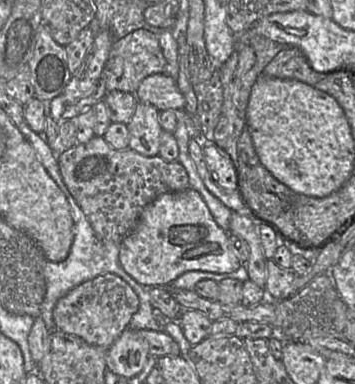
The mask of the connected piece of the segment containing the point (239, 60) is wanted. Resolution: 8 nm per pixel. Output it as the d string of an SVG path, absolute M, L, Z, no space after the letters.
M253 27L236 37L234 49L230 57L215 70L212 77L193 87L197 99L196 118L201 126L202 142L213 142L230 155L233 163L237 165L237 143L246 126L246 109L250 92L256 79L262 74L266 65L282 50L289 47L258 34Z

